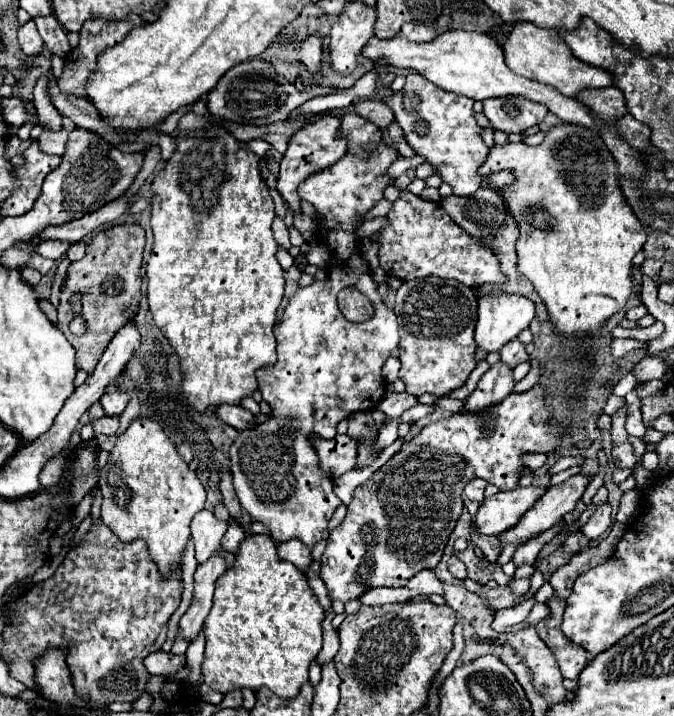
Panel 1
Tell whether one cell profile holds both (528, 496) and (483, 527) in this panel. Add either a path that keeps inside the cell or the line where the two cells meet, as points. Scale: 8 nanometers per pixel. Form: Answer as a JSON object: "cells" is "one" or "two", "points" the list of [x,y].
{"cells":"one","points":[[511,508],[494,512],[488,527]]}

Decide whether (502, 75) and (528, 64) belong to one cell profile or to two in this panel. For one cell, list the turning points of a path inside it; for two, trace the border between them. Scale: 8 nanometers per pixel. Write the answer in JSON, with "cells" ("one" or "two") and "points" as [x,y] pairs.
{"cells":"two","points":[[501,41],[505,63],[513,73],[550,85],[567,97],[574,97]]}

